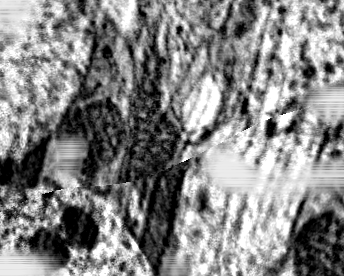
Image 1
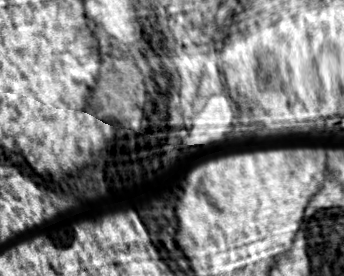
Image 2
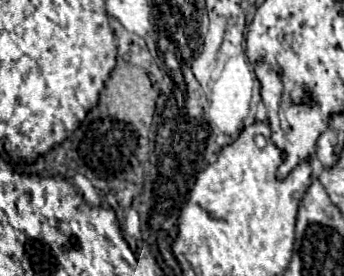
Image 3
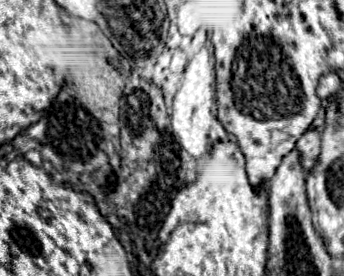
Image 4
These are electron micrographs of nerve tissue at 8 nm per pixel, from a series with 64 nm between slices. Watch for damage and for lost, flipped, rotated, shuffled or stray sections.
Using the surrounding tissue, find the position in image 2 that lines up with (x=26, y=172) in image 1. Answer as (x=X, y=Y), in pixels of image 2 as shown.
(x=69, y=191)

